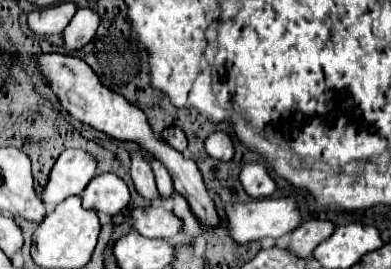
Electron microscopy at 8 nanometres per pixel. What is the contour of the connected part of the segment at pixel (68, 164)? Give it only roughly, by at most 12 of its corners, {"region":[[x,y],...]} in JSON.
{"region":[[64,150],[40,198],[60,204],[80,196],[96,172],[84,150]]}

